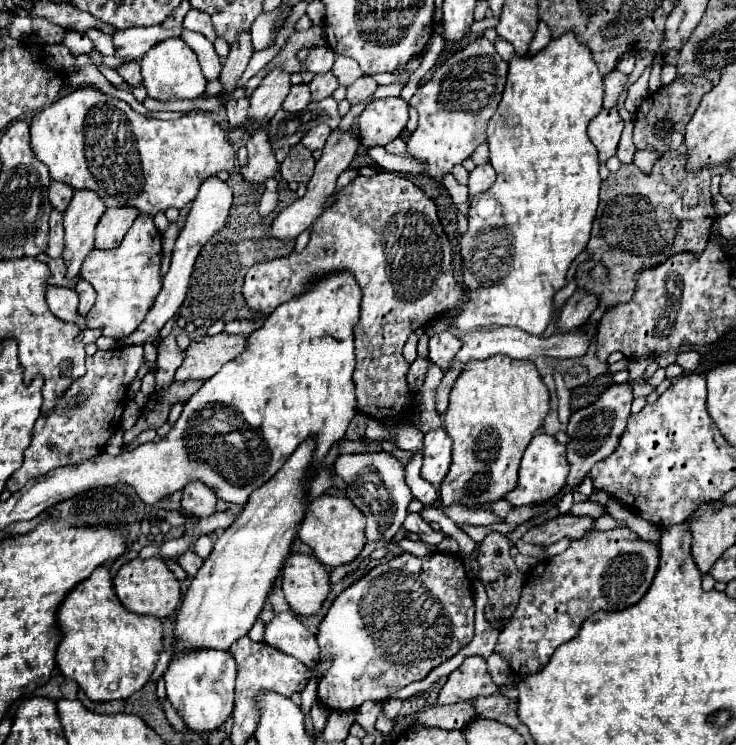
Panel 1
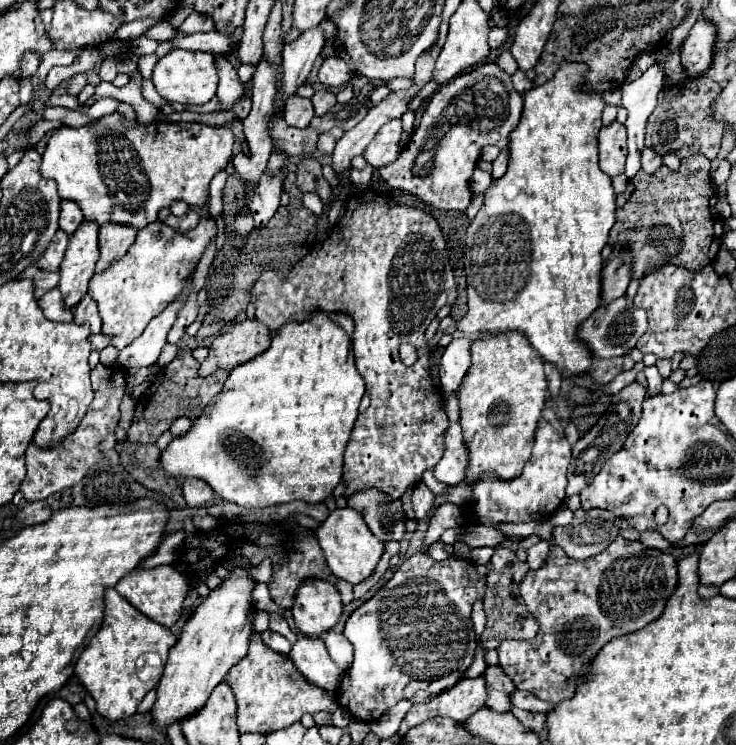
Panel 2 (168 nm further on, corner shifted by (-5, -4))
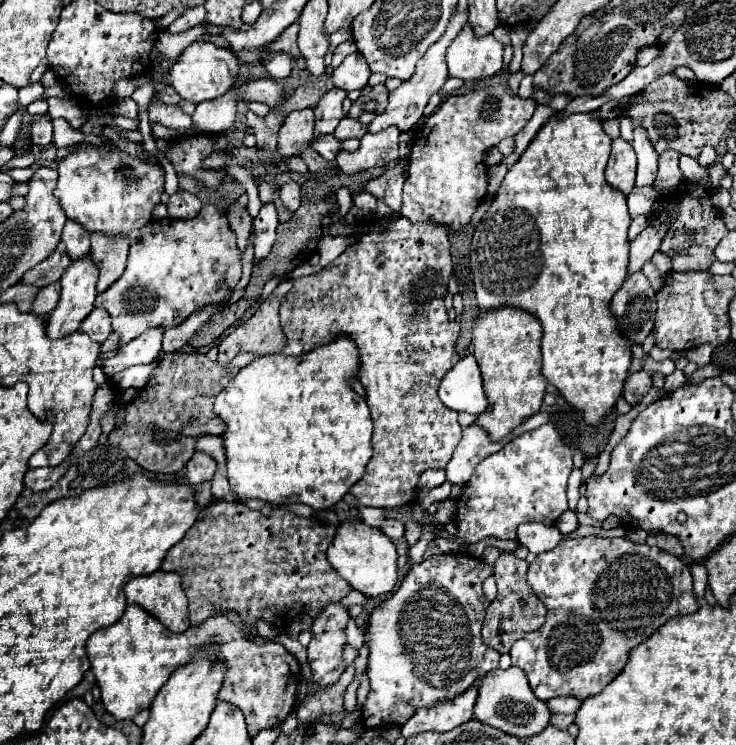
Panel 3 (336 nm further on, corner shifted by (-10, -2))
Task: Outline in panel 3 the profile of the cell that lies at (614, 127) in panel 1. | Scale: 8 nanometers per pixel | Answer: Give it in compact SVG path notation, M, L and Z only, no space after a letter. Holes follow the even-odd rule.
M624 138L612 140L612 152L606 164L606 182L620 192L628 194L634 188L634 176L636 176L636 154L630 142Z

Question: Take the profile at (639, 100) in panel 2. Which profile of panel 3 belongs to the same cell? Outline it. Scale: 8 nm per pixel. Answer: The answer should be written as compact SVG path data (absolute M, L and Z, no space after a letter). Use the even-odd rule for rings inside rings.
M636 126L634 128L632 144L634 144L634 150L638 154L636 186L650 186L650 184L654 184L654 178L656 178L658 156L656 156L656 150L654 150L644 126Z

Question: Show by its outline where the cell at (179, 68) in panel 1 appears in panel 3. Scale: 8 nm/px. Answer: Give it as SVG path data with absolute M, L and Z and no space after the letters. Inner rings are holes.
M196 40L170 66L168 76L170 76L170 86L178 92L182 100L190 100L194 104L204 100L214 100L216 96L222 96L230 86L234 86L238 76L238 58L228 48Z

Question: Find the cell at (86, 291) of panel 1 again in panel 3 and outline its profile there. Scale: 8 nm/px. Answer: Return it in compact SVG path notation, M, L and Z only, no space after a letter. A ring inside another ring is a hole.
M94 308L84 320L80 330L84 330L90 338L94 338L96 342L104 342L108 338L108 334L112 332L110 326L110 314L104 308Z

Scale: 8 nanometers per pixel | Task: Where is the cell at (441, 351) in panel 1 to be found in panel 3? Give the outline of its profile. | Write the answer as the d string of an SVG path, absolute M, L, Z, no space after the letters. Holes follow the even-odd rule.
M472 352L464 354L446 372L446 376L440 382L438 396L444 402L444 406L458 410L458 412L480 414L486 410L488 400L484 396L480 370Z

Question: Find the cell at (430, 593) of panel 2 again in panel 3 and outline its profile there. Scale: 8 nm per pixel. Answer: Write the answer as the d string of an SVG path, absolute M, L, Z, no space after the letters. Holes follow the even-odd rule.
M434 554L424 558L420 564L414 564L404 576L400 588L372 610L364 628L364 644L370 650L370 692L362 708L366 728L384 728L392 724L402 726L416 712L416 708L452 700L472 686L480 676L498 668L500 654L484 646L480 638L484 610L490 604L482 592L482 582L488 576L492 576L492 566L482 564L482 560L470 554Z

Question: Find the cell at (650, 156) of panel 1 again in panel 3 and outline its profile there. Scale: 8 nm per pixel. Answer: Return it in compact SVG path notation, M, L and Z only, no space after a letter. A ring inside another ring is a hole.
M680 156L680 170L682 170L682 174L686 176L686 180L692 180L692 182L704 180L704 184L710 186L708 170L702 168L696 160L692 160L692 158L688 158L688 156Z

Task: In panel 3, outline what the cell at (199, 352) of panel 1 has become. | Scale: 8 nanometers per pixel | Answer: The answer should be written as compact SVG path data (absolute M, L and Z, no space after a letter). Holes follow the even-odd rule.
M284 280L276 286L276 290L260 304L260 308L252 314L250 320L246 320L244 324L240 324L238 328L234 328L228 336L222 338L220 346L218 346L218 362L226 364L230 362L234 356L238 354L256 354L256 356L264 356L264 354L272 354L272 352L282 352L284 348L284 332L280 328L280 318L278 318L278 306L280 300L286 296L288 288L292 286L292 280Z

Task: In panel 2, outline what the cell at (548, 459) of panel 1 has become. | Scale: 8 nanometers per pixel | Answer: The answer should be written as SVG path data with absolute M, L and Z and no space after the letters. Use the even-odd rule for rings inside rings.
M541 422L535 430L535 444L531 458L527 460L523 472L513 480L501 480L495 474L485 474L471 484L473 498L467 502L467 512L475 514L475 520L485 526L497 524L519 524L533 520L547 520L565 500L567 468L571 462L571 444L561 436L551 424Z

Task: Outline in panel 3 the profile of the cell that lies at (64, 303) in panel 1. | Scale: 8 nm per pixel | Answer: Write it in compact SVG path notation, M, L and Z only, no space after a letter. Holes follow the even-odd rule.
M54 282L40 290L40 294L36 296L36 302L32 306L32 312L34 314L50 314L56 308L58 300L60 300L60 284Z

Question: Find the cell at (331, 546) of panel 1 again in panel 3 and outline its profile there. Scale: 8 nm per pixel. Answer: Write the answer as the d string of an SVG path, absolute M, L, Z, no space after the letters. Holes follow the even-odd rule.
M348 518L340 522L336 530L336 538L328 548L328 562L336 568L336 572L350 582L350 586L366 596L380 596L394 588L398 582L396 568L396 548L394 542L388 540L378 528L364 524L358 518Z

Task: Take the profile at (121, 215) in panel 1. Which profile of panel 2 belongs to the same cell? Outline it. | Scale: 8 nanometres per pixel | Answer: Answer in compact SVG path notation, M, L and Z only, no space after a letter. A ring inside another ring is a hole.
M103 224L103 228L99 228L101 256L95 266L95 272L105 272L113 262L121 260L135 242L135 236L137 230L133 228L123 228L121 224Z

